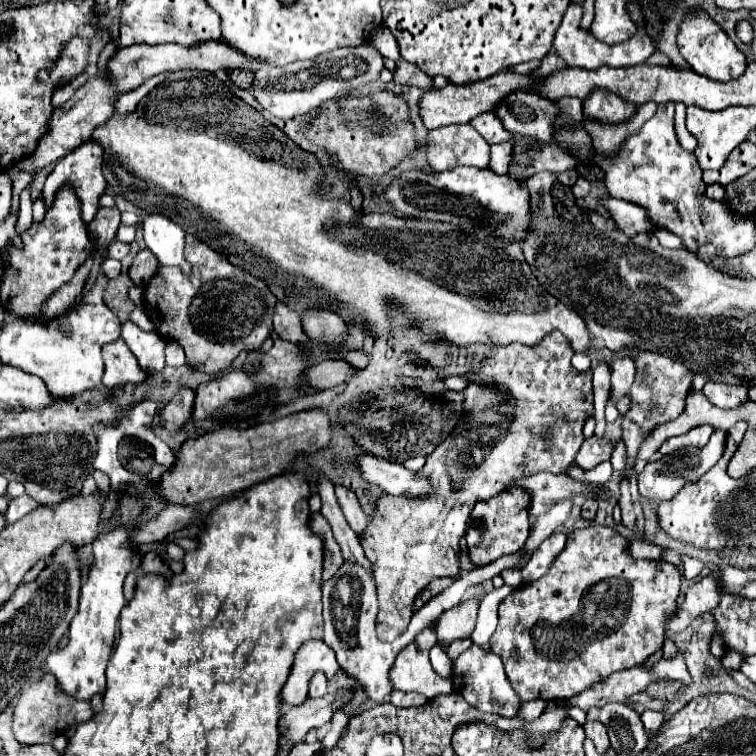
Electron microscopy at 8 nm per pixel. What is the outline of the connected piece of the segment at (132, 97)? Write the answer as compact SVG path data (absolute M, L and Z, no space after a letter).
M160 74L160 76L154 76L154 78L150 78L148 82L144 82L140 88L136 88L136 90L132 90L132 92L126 92L124 96L120 96L118 104L114 104L114 110L120 112L120 114L130 114L130 112L136 108L138 100L140 100L144 94L148 94L148 92L150 92L158 82L162 82L162 80L164 80L164 76Z

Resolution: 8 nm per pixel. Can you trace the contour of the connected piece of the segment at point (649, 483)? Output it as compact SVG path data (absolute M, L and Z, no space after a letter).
M714 428L714 432L712 432L706 446L690 448L690 450L688 448L686 450L676 450L676 452L660 458L656 462L648 462L646 468L642 470L640 478L638 478L642 498L646 498L652 504L652 508L656 508L664 500L672 500L686 484L696 482L702 474L706 474L722 458L724 442L726 442L726 432L722 428Z

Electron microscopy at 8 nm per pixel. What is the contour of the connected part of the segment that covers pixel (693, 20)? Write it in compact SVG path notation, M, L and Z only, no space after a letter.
M696 12L690 14L684 24L680 24L678 32L678 48L682 56L690 62L692 70L698 72L700 76L706 76L714 82L730 82L736 80L738 76L744 74L746 70L746 56L736 48L736 44L726 36L726 32L716 26L714 20L706 16L706 12Z

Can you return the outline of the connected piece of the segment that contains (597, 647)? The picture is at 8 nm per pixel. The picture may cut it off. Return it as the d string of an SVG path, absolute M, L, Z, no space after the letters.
M588 526L588 528L574 530L574 532L568 534L566 548L562 550L562 554L554 560L550 570L540 580L516 588L510 596L506 596L500 602L500 606L498 606L498 628L490 638L490 648L492 648L494 654L498 654L502 658L506 676L508 676L514 692L524 702L536 700L536 698L542 698L542 700L570 700L570 698L578 696L580 692L592 688L594 684L602 682L610 674L646 662L662 646L668 616L672 616L678 610L676 598L678 598L678 592L680 592L680 568L676 564L670 564L670 562L664 562L664 560L658 560L658 562L654 562L654 560L634 560L628 552L628 544L630 542L626 538L622 538L614 528L608 528L608 526Z

